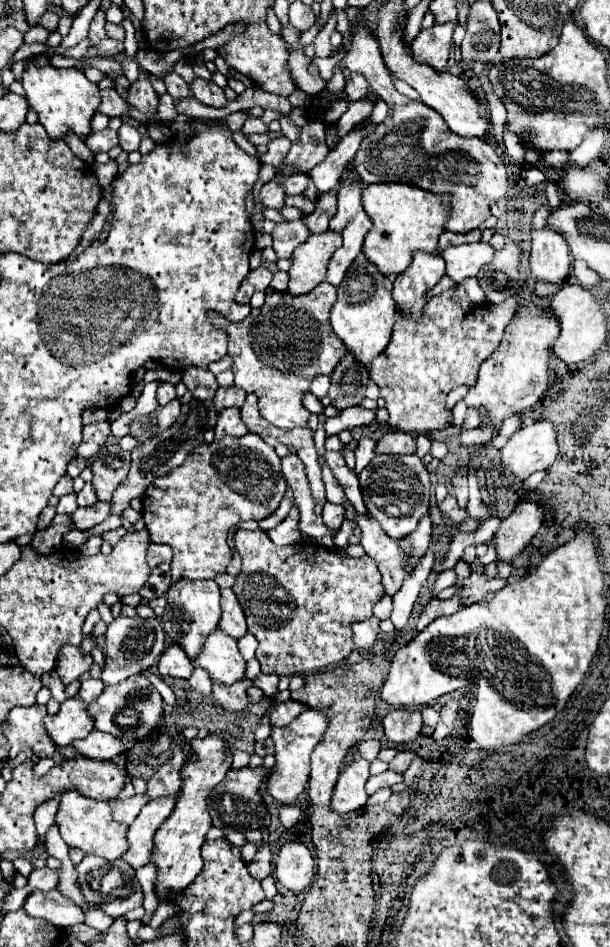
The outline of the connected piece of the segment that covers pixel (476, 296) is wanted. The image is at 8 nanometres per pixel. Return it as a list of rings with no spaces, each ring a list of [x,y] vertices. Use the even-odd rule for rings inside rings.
[[[470,277],[464,280],[464,289],[473,303],[480,303],[485,300],[485,293],[481,289],[477,278]]]

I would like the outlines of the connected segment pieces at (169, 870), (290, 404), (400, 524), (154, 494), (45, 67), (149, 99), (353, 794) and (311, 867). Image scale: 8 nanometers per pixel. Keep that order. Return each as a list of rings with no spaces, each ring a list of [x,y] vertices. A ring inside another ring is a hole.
[[[209,735],[205,739],[191,739],[187,743],[187,749],[191,751],[191,761],[187,761],[181,771],[183,785],[177,803],[173,807],[171,817],[167,817],[167,821],[155,833],[155,853],[151,857],[151,863],[159,867],[155,891],[161,899],[165,899],[169,891],[183,891],[199,875],[203,867],[201,845],[205,841],[207,831],[213,827],[211,817],[207,813],[207,797],[211,789],[219,781],[223,781],[225,773],[231,769],[231,757],[233,757],[231,747],[219,735]]]
[[[323,281],[307,293],[307,297],[275,291],[273,295],[267,295],[263,307],[251,309],[243,321],[229,321],[211,313],[209,321],[229,337],[229,355],[235,361],[231,369],[235,387],[259,397],[259,411],[269,423],[283,429],[307,425],[309,411],[301,403],[303,395],[317,375],[331,375],[345,355],[345,343],[329,325],[329,309],[335,301],[337,289]]]
[[[375,455],[359,473],[359,485],[367,511],[379,521],[383,531],[393,539],[403,539],[415,531],[421,517],[429,511],[429,473],[423,461],[413,455]]]
[[[247,433],[243,437],[225,437],[223,441],[215,439],[213,443],[199,445],[199,449],[195,449],[195,453],[191,453],[191,457],[187,457],[187,463],[183,463],[179,469],[171,471],[169,475],[155,479],[151,483],[151,487],[147,489],[147,493],[143,493],[143,517],[145,517],[147,531],[151,535],[151,541],[153,543],[167,543],[173,549],[173,559],[171,559],[171,577],[173,577],[173,581],[179,581],[179,579],[213,579],[217,573],[223,573],[225,567],[231,561],[231,549],[227,545],[229,529],[233,525],[237,525],[239,521],[249,521],[249,519],[263,521],[265,517],[269,517],[279,507],[279,503],[281,503],[281,499],[285,495],[285,489],[287,489],[287,483],[285,483],[283,473],[281,473],[281,459],[279,459],[279,455],[275,453],[275,449],[271,445],[267,445],[255,433]]]
[[[31,55],[25,63],[21,77],[27,93],[27,103],[37,111],[39,123],[53,139],[61,139],[69,129],[81,139],[91,131],[91,117],[99,105],[99,85],[89,81],[81,69],[59,69],[53,67],[47,55]]]
[[[141,71],[141,75],[139,75],[137,83],[131,83],[127,101],[129,101],[133,107],[137,107],[139,111],[143,111],[143,113],[153,113],[153,111],[157,111],[159,97],[157,97],[157,93],[153,91],[149,79],[145,79],[145,73],[143,73],[143,71]]]
[[[353,761],[349,763],[333,789],[331,797],[331,809],[339,815],[345,815],[349,811],[357,811],[367,803],[365,793],[365,781],[369,779],[369,761]]]
[[[289,841],[287,845],[283,845],[275,859],[275,877],[293,893],[309,889],[315,881],[315,861],[307,845],[297,841]]]

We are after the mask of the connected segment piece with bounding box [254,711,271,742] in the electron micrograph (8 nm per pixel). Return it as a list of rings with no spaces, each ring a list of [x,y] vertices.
[[[268,711],[265,713],[264,717],[260,720],[258,728],[255,730],[255,741],[261,741],[269,737],[271,734],[271,727],[269,725],[269,715]]]

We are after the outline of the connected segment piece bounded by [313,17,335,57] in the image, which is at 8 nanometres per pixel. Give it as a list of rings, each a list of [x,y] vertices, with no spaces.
[[[329,17],[329,23],[319,31],[319,35],[317,35],[315,41],[313,41],[313,45],[315,45],[315,55],[317,55],[317,57],[329,57],[329,53],[331,53],[331,43],[329,43],[329,39],[331,39],[333,29],[335,29],[335,19]]]

